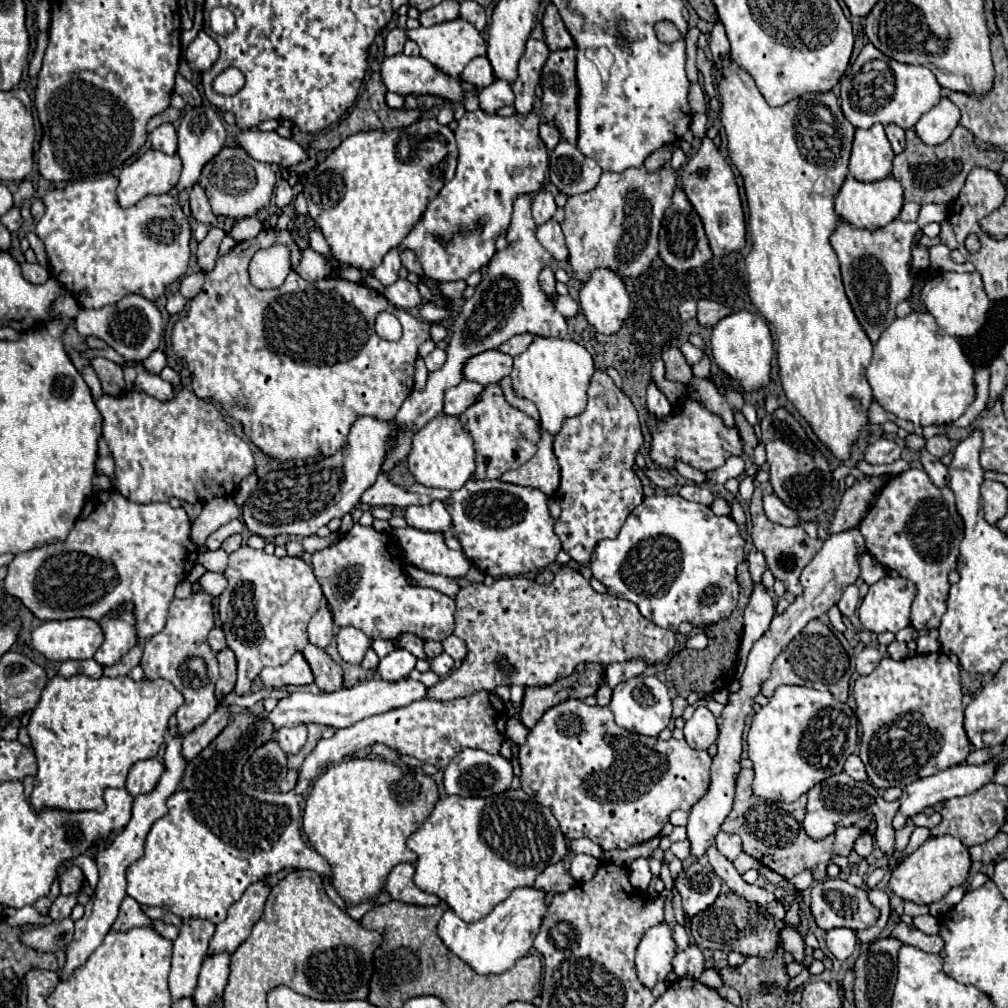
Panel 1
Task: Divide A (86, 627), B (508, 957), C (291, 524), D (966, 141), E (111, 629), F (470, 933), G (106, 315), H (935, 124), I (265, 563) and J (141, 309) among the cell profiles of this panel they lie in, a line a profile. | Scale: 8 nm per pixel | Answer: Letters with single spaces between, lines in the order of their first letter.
A
B F
C
D
E
G J
H
I

